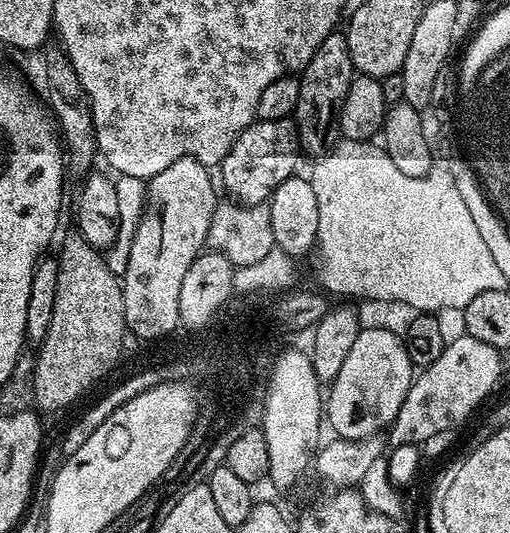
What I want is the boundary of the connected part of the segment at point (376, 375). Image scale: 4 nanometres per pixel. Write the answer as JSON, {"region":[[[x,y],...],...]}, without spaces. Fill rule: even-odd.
{"region":[[[383,326],[362,327],[342,369],[331,381],[323,412],[327,424],[340,439],[372,439],[379,430],[384,431],[398,416],[399,408],[407,396],[415,375],[402,335]]]}

